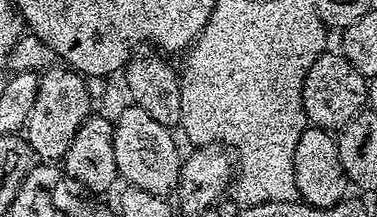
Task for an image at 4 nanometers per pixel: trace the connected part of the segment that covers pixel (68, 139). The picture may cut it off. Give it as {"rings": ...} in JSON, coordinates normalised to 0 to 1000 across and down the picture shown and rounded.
{"rings":[[[138,300],[103,346],[98,447],[66,590],[66,636],[85,700],[114,742],[156,742],[175,719],[183,668],[244,525],[247,452],[231,406],[231,364],[175,300]]]}

